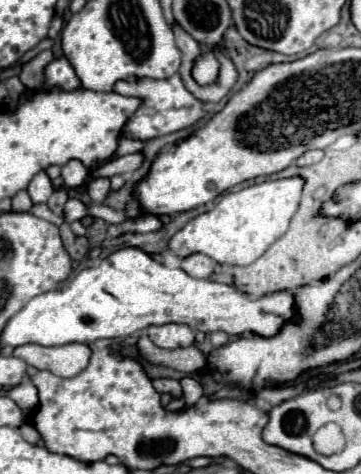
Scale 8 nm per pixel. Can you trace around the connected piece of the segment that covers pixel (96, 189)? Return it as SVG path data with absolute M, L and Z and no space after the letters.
M97 177L87 185L87 193L93 203L103 203L103 199L109 195L109 191L111 191L109 179L103 179L103 177Z

